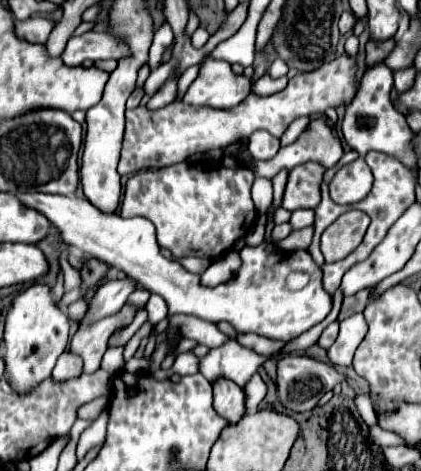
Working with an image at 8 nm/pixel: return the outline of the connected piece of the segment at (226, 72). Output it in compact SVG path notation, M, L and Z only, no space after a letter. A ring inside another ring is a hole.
M206 56L198 78L190 84L184 100L194 102L194 106L236 106L248 96L248 92L250 92L250 80L246 76L234 74L228 62L210 60Z

